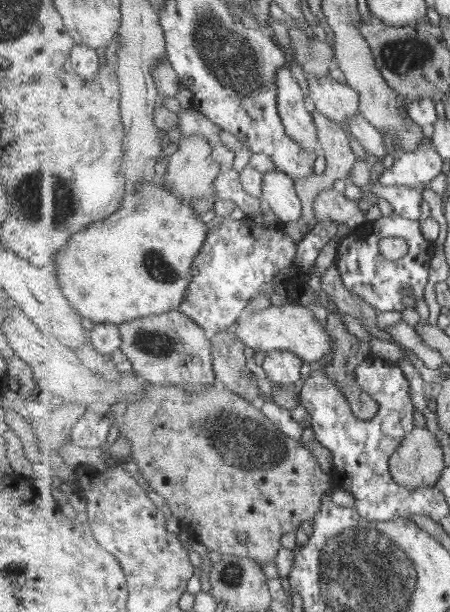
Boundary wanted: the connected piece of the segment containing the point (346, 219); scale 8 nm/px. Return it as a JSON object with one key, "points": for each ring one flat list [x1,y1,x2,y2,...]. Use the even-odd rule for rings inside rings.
{"points":[[327,188,314,200,316,220,333,220,344,223,349,230,354,230,366,223,367,216,360,210,358,200,349,200,343,193]]}

